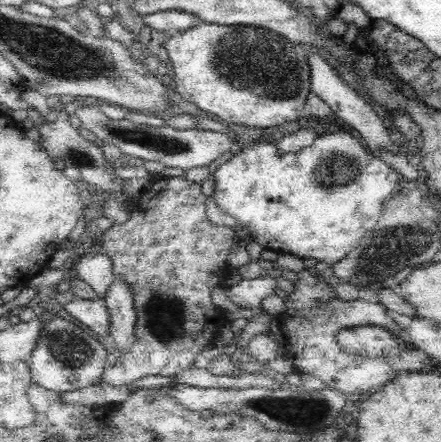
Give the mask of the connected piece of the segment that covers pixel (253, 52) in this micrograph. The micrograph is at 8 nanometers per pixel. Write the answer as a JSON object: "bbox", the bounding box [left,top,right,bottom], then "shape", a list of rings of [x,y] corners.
{"bbox":[165,22,311,128],"shape":[[[202,22],[185,32],[168,34],[165,48],[175,71],[176,97],[181,97],[195,109],[215,115],[224,124],[231,122],[269,128],[307,117],[305,101],[311,91],[311,81],[309,61],[302,44],[291,42],[283,35],[263,27]]]}

